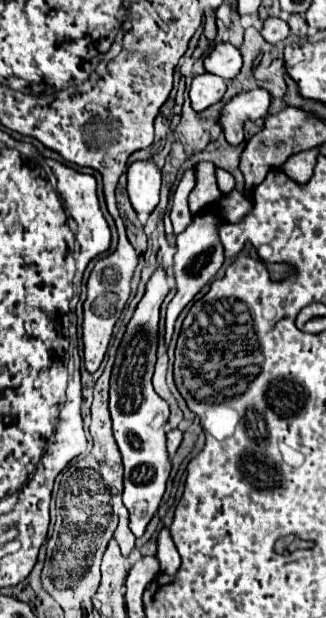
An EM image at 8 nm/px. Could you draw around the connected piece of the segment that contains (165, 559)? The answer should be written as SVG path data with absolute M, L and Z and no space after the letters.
M161 529L159 531L159 549L157 549L157 559L161 563L161 571L167 575L175 575L175 571L179 571L181 565L181 557L175 549L175 545L171 543L169 531Z

